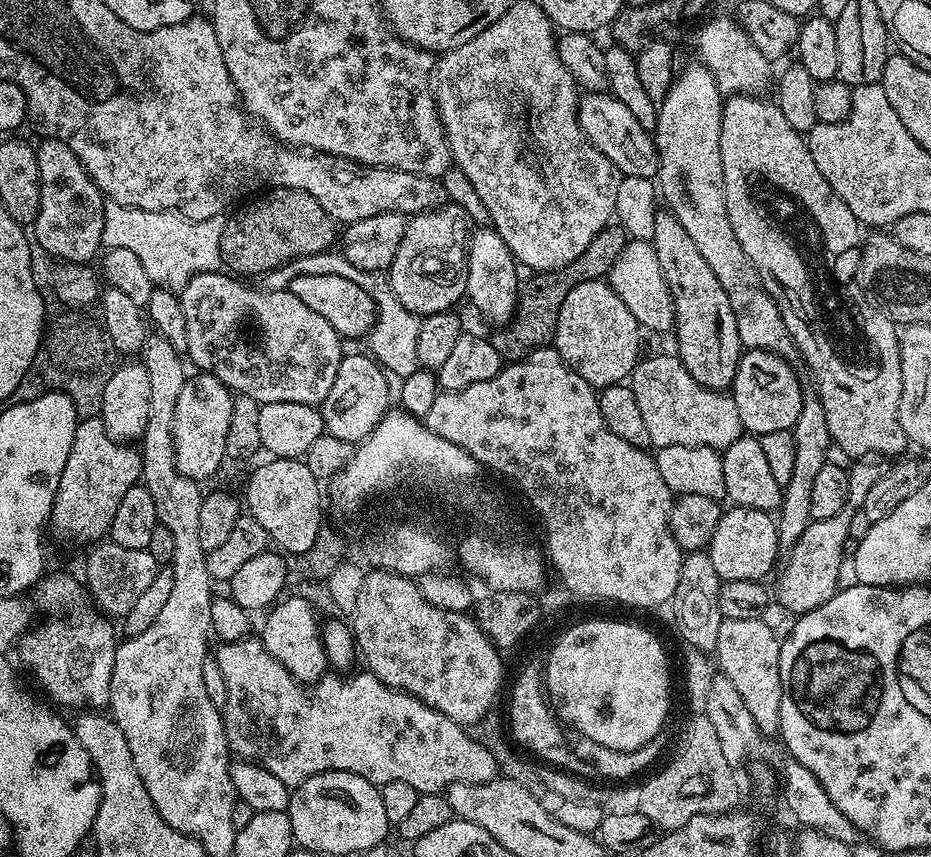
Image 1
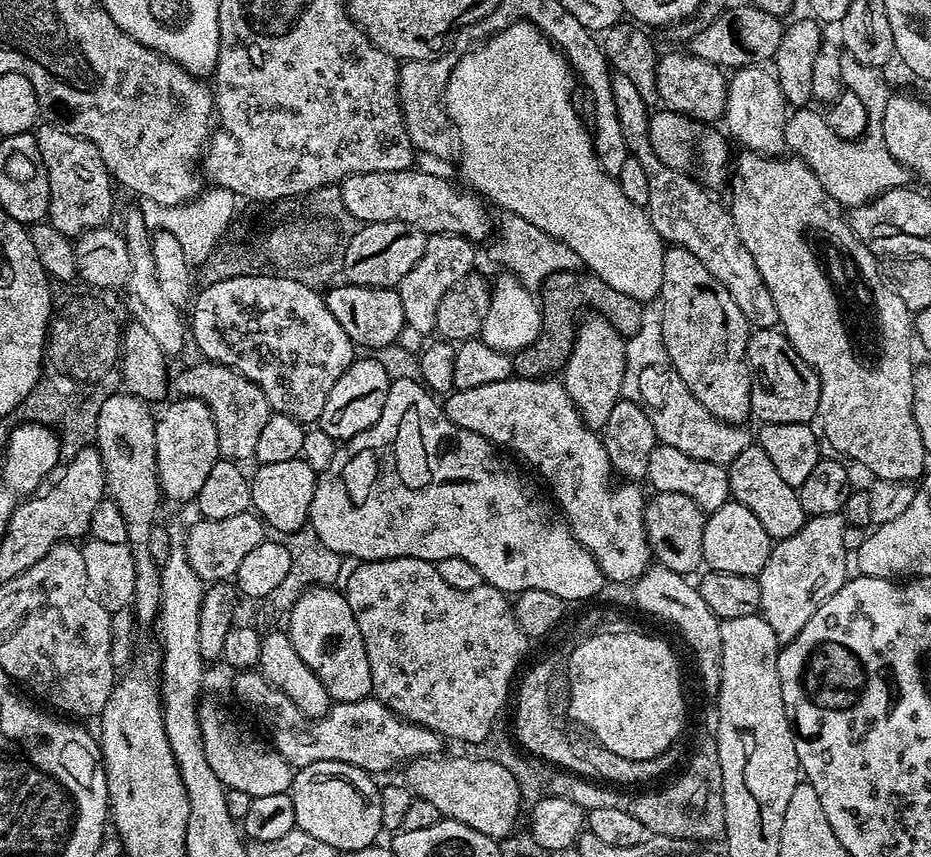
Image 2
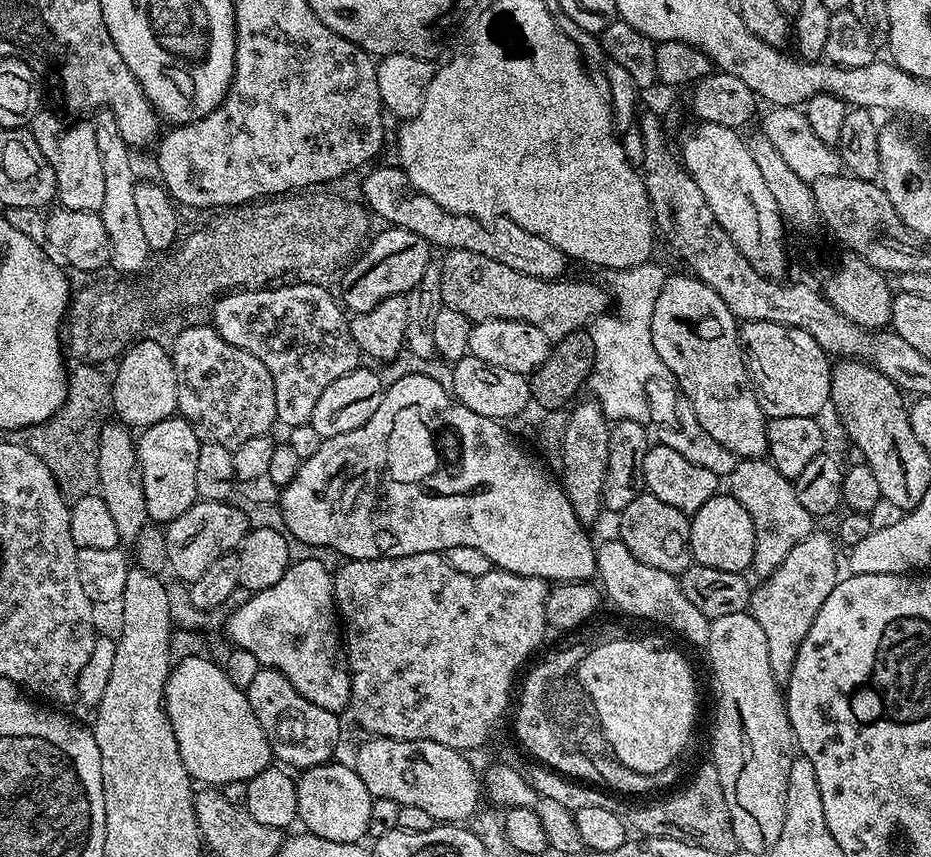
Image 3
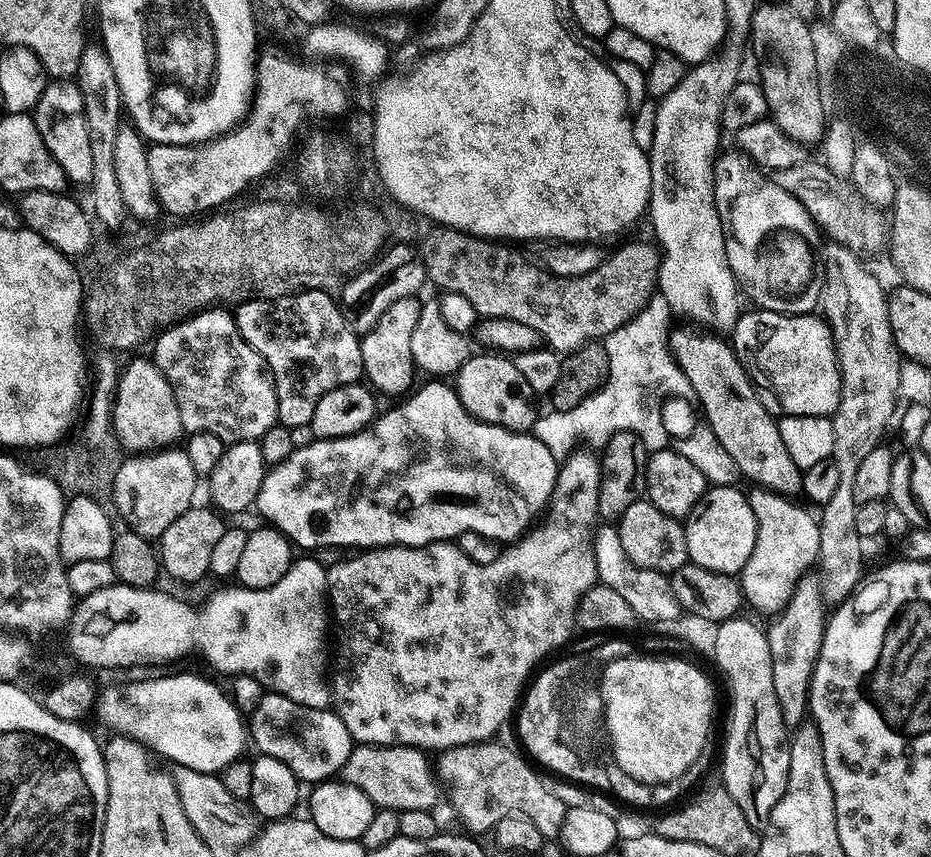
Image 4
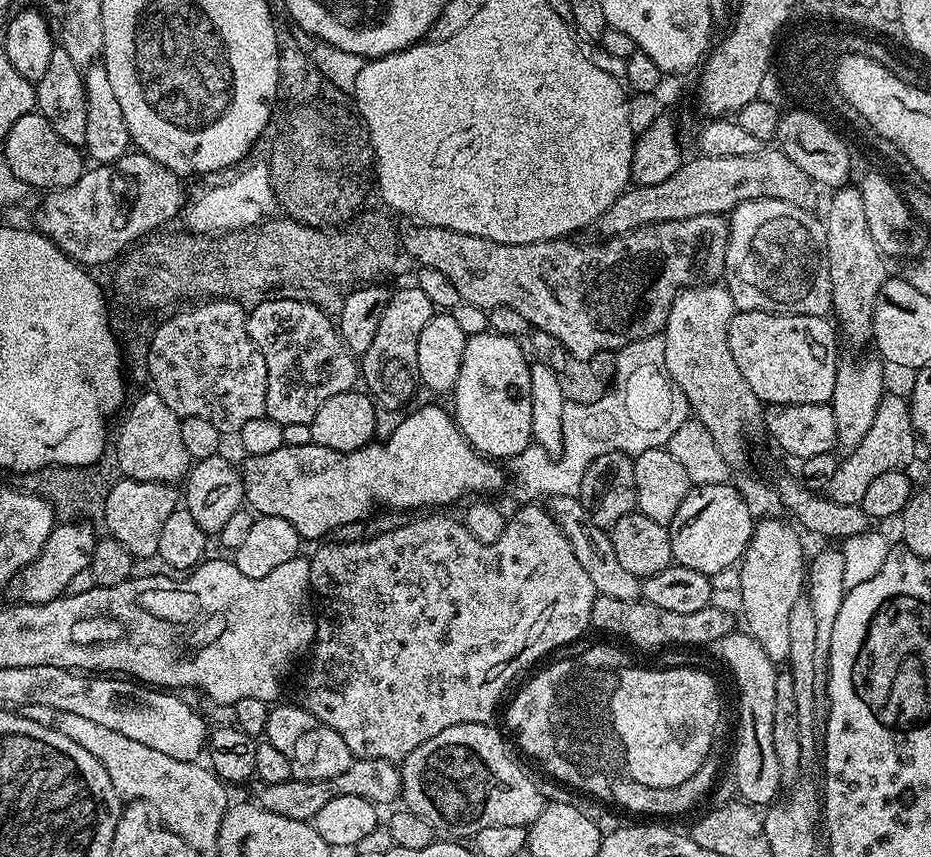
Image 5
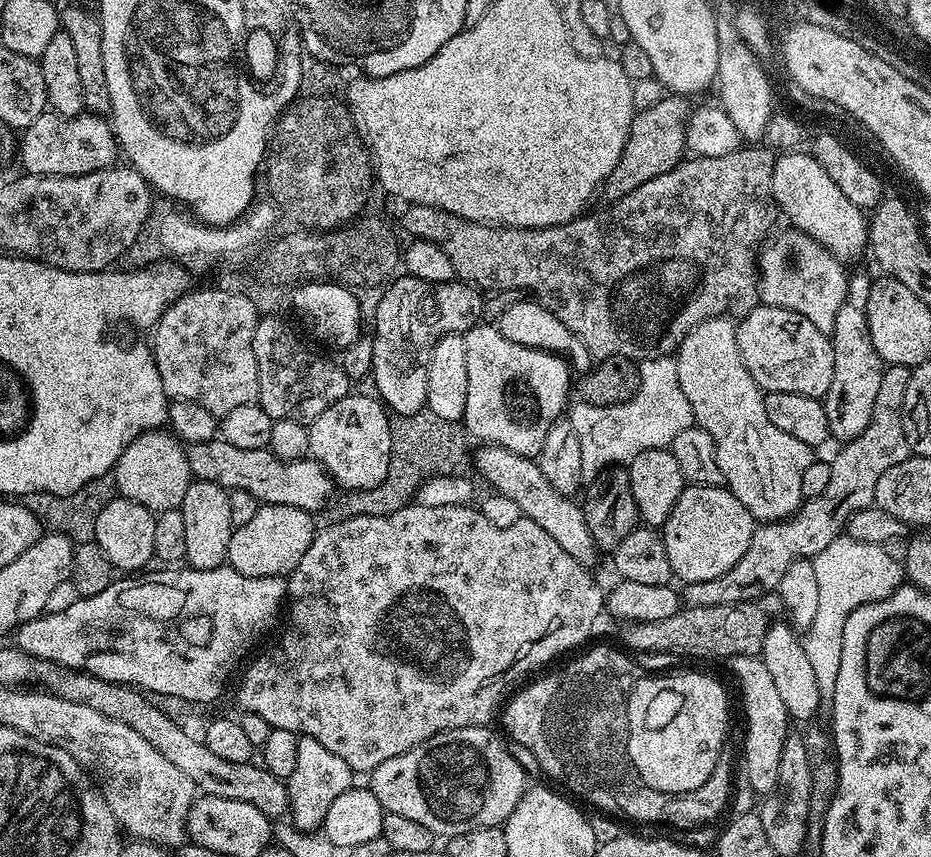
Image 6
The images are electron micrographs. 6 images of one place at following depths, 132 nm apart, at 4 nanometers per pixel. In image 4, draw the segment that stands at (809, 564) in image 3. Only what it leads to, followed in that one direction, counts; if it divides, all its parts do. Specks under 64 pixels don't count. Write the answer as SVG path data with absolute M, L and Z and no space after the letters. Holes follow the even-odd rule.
M806 574L798 582L790 602L775 617L772 625L767 625L770 646L770 670L774 678L774 698L780 708L780 718L785 725L800 723L808 707L808 688L812 684L812 670L822 646L826 610L820 598L817 581ZM825 611L825 612L824 612Z

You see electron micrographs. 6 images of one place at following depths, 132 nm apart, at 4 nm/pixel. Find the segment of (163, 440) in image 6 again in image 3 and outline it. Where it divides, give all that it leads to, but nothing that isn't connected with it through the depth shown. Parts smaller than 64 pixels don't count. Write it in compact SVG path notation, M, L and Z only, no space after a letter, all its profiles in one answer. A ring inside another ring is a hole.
M140 338L129 347L116 364L116 377L112 391L112 407L115 415L129 429L143 430L177 415L178 382L172 365L172 353L156 340Z

